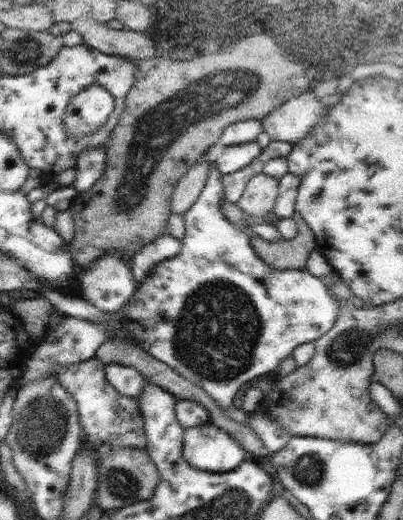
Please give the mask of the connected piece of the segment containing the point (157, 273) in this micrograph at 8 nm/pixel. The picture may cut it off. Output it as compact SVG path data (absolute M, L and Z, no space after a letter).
M216 161L208 163L208 179L204 183L204 189L202 193L198 195L196 203L184 213L184 239L180 241L182 243L182 249L178 255L162 261L162 263L156 263L152 265L152 269L148 269L146 277L144 277L144 283L140 285L140 291L138 291L138 303L134 307L122 307L120 311L116 311L116 319L122 323L122 327L128 329L128 333L134 337L136 345L142 347L148 355L156 357L158 361L166 363L168 367L172 367L174 371L178 371L182 377L198 383L214 401L218 407L222 409L228 409L232 407L232 399L236 395L236 391L240 389L240 385L244 385L246 381L262 375L262 377L272 377L274 371L278 369L278 365L282 365L282 361L286 361L292 353L294 347L302 345L302 343L308 343L308 341L318 341L324 333L328 333L336 321L336 315L338 315L338 301L330 295L328 287L324 283L320 283L318 277L310 275L306 269L286 269L286 271L274 271L270 265L266 265L258 255L256 251L252 249L250 245L250 235L244 233L244 231L238 231L236 227L230 225L228 217L224 215L224 209L222 209L222 199L224 199L224 185L222 185L222 173L218 171L216 167Z

